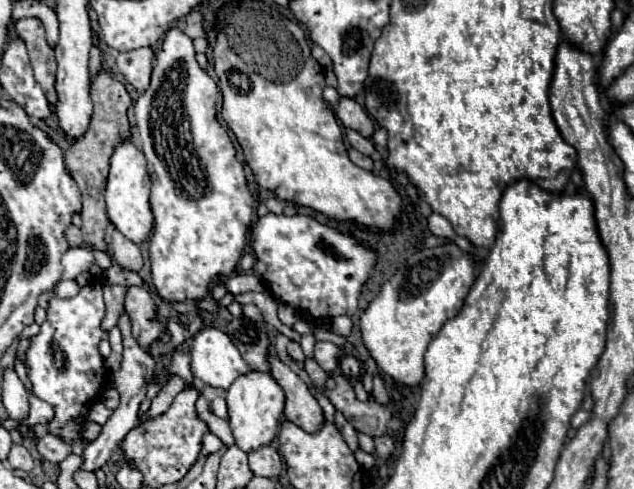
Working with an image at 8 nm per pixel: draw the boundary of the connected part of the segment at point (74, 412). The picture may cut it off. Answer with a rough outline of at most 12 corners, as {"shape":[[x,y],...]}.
{"shape":[[99,280],[51,294],[25,364],[55,410],[49,434],[83,438],[109,384]]}

